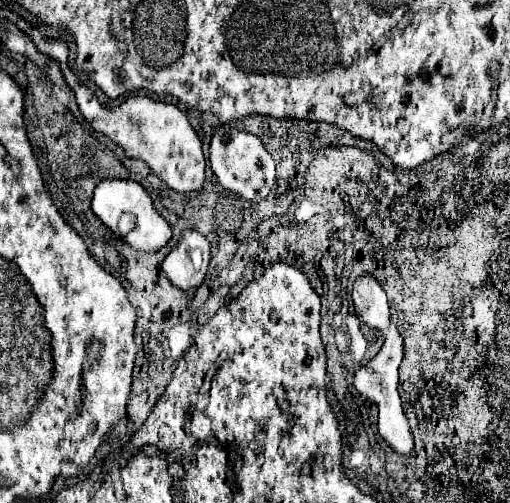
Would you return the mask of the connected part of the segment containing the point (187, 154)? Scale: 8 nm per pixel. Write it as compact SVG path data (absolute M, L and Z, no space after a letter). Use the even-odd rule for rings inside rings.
M53 38L53 42L47 40L47 56L51 56L53 60L59 62L61 74L63 74L67 86L77 96L77 106L79 106L83 118L89 120L89 124L95 132L101 132L111 142L119 144L129 158L143 160L151 168L151 172L161 182L165 182L171 190L175 190L175 192L193 192L193 190L199 190L203 186L205 158L203 158L203 152L201 152L201 142L199 142L195 130L189 126L189 120L187 120L185 112L181 112L173 104L155 102L155 100L145 98L145 96L127 98L121 106L117 106L113 110L103 108L97 102L97 98L93 96L93 92L89 88L81 86L77 76L71 72L69 64L67 64L69 50L67 50L67 40L65 38L59 38L59 40Z

